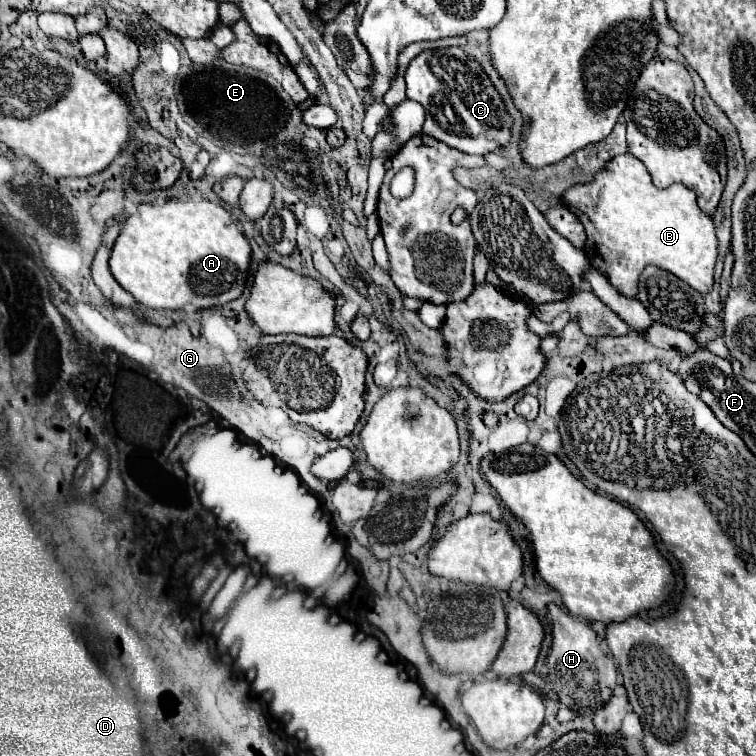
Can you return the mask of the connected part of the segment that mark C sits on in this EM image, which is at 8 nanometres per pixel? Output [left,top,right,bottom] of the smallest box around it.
[404,47,512,155]

